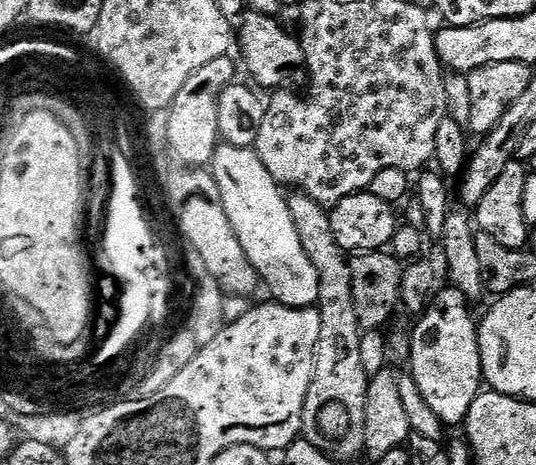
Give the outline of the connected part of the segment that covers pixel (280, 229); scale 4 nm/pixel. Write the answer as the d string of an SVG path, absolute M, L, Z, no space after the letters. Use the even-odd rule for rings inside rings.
M218 144L212 157L211 172L223 199L223 211L227 211L227 219L231 219L231 227L239 243L243 243L243 251L247 251L251 267L263 282L264 288L266 285L273 292L270 293L272 300L278 305L316 306L319 299L319 273L309 264L307 251L303 251L303 243L299 243L299 234L295 232L295 223L291 223L289 202L282 186L269 174L267 167L263 167L259 155L252 148Z

